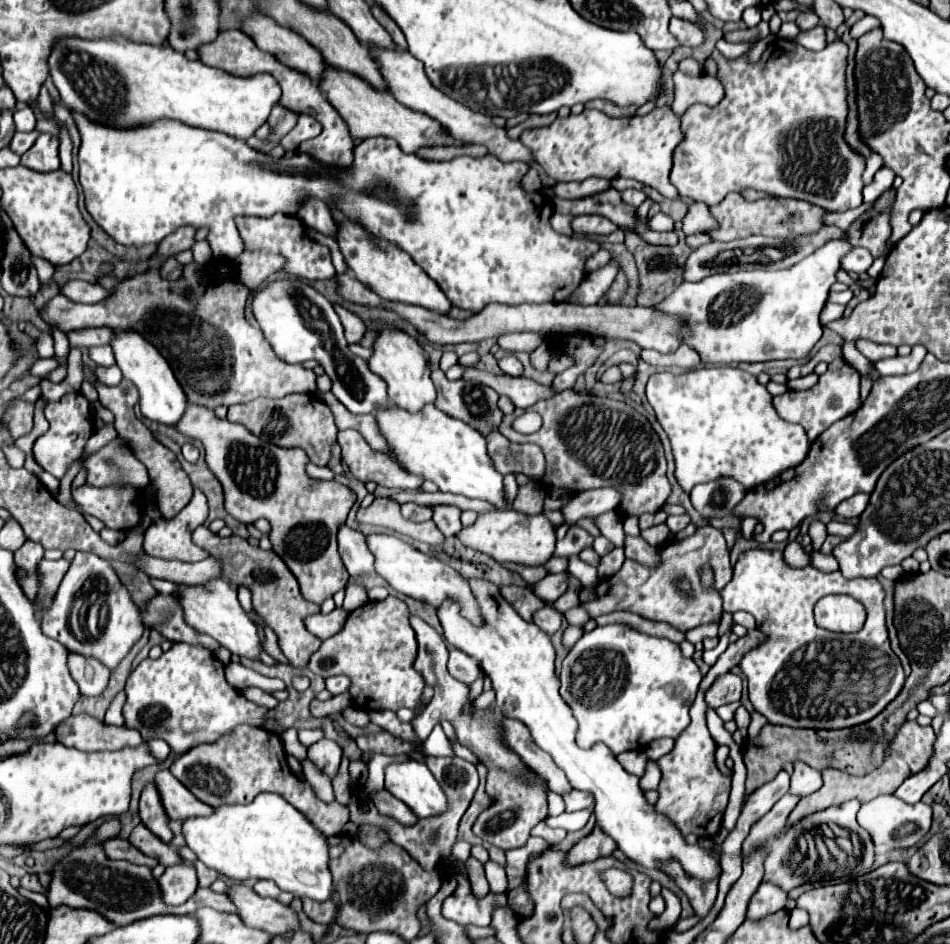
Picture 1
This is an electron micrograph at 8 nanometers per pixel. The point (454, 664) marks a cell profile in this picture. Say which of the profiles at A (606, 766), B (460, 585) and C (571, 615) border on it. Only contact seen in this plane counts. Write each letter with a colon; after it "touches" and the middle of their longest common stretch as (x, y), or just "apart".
A: touches (471, 656)
B: apart
C: apart

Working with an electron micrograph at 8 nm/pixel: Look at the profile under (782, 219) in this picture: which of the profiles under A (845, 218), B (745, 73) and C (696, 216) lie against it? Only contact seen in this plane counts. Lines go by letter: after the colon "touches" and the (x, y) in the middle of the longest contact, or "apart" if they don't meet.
A: touches (822, 219)
B: touches (812, 203)
C: touches (713, 218)

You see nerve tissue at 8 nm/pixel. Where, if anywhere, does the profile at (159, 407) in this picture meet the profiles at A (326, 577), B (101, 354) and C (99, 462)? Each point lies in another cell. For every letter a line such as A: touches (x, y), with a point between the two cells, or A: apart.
A: touches (183, 415)
B: touches (113, 353)
C: apart

